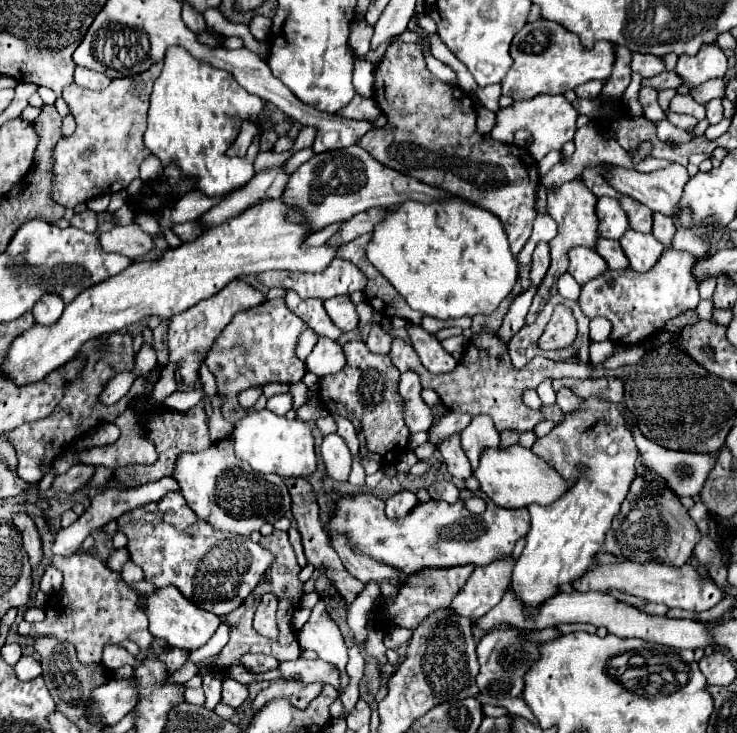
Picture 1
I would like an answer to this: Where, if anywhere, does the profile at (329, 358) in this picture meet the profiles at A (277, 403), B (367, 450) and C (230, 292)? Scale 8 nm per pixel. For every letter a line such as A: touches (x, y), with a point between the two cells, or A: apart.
A: apart
B: touches (340, 368)
C: apart

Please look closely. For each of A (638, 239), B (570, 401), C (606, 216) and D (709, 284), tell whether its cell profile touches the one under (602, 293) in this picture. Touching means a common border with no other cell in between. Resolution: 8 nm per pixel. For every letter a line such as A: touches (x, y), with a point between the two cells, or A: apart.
A: touches (651, 267)
B: apart
C: apart
D: touches (698, 291)

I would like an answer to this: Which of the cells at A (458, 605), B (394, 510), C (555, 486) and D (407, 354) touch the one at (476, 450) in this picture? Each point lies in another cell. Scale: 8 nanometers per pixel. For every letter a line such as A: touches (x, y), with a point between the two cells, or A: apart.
A: apart
B: apart
C: touches (482, 454)
D: touches (491, 420)

